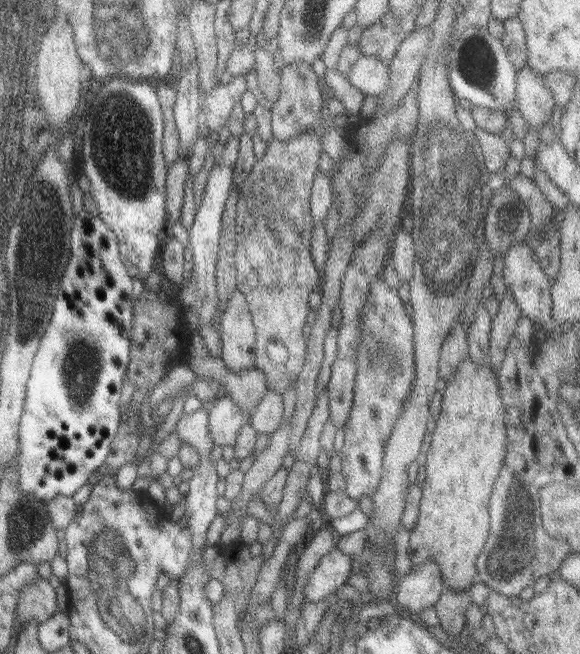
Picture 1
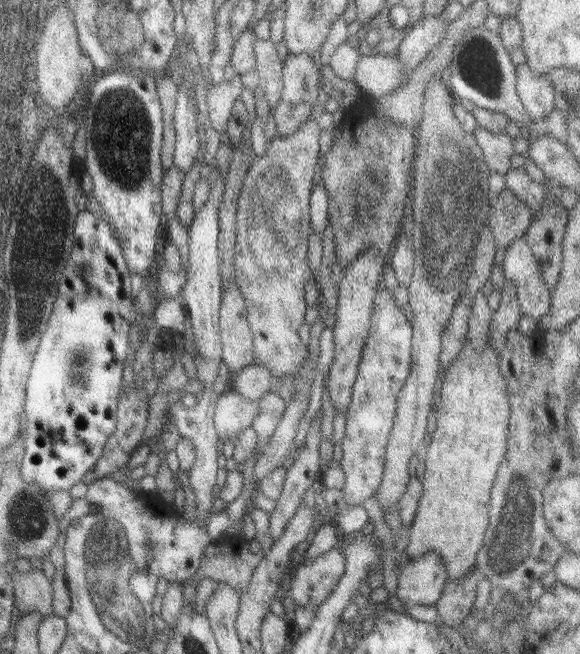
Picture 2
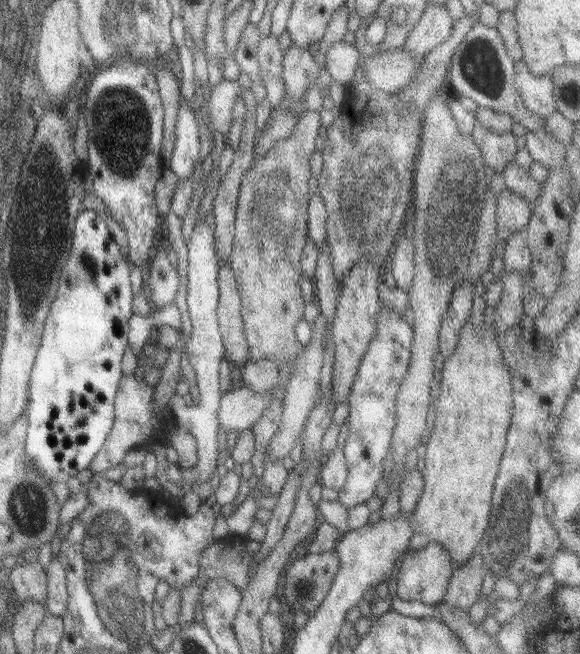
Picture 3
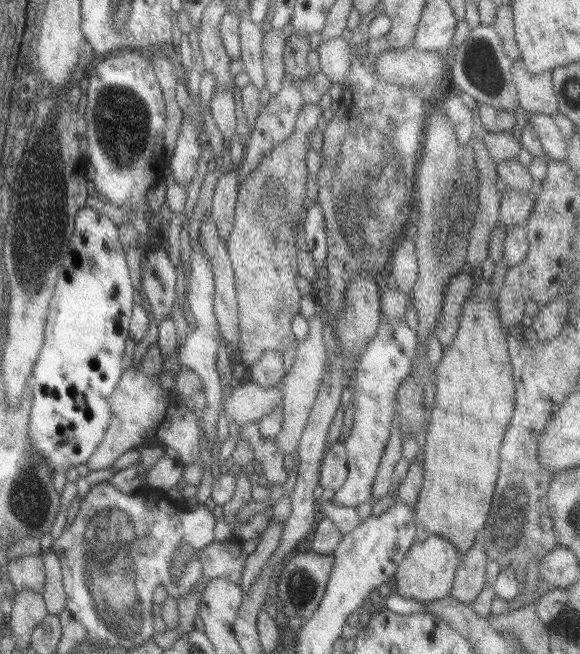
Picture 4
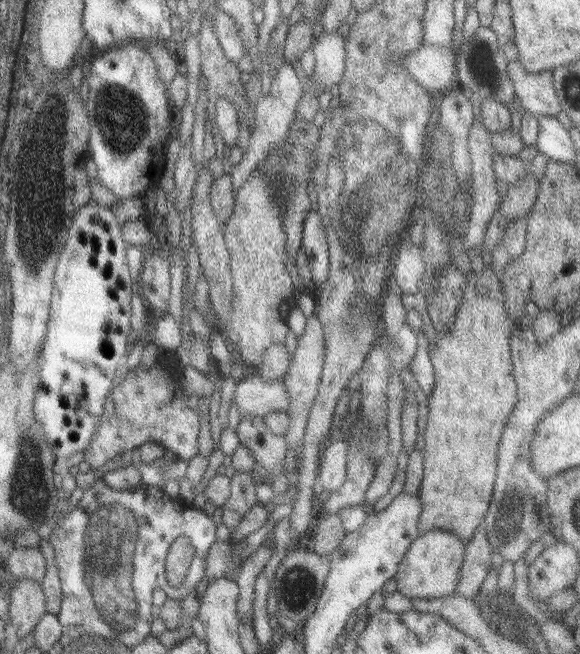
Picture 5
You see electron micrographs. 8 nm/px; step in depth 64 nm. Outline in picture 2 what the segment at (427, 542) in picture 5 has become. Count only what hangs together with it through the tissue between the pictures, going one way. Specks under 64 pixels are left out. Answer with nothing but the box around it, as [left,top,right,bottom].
[397,552,446,606]

